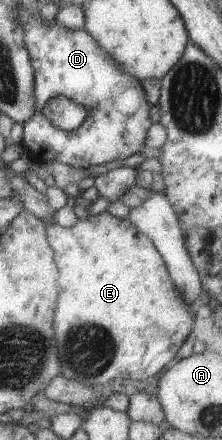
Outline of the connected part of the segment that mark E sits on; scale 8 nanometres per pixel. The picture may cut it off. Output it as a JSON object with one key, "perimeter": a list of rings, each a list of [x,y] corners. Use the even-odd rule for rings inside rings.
{"perimeter":[[[106,210],[97,215],[88,216],[79,219],[75,225],[70,227],[62,227],[58,224],[45,224],[45,232],[47,234],[47,242],[54,252],[54,262],[57,266],[57,286],[59,294],[57,294],[57,304],[55,305],[55,316],[53,316],[53,336],[55,336],[55,346],[57,346],[57,358],[61,362],[60,375],[67,380],[77,380],[81,384],[89,384],[89,386],[103,385],[106,386],[111,380],[121,380],[121,378],[129,378],[131,380],[142,381],[150,379],[157,374],[167,364],[175,358],[177,350],[181,348],[189,332],[194,317],[194,309],[196,305],[185,304],[179,296],[179,292],[175,290],[173,282],[169,280],[165,262],[161,258],[158,250],[145,234],[141,234],[131,222],[127,219],[112,216]]]}

